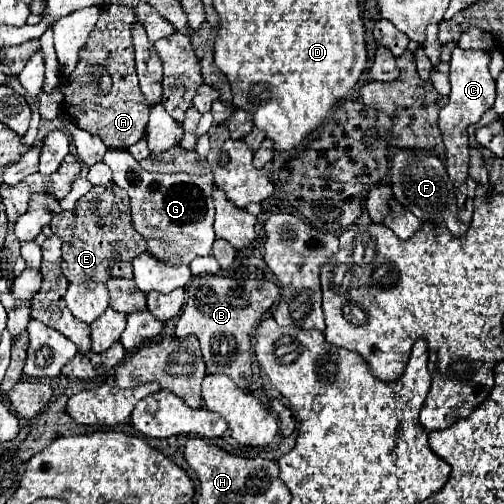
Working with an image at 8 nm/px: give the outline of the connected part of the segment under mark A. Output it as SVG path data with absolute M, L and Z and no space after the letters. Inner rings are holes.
M119 3L119 5L105 5L105 7L103 7L103 9L101 9L101 11L103 11L103 13L101 13L101 19L99 19L99 23L97 23L97 25L95 25L95 31L93 31L93 33L91 33L91 39L89 39L89 41L87 41L87 47L83 47L83 51L81 51L81 61L79 61L79 67L77 67L77 69L75 69L75 73L73 73L73 75L71 75L71 77L69 77L69 81L63 81L63 85L61 85L61 91L63 91L63 95L65 95L65 111L67 111L67 115L69 115L69 119L71 119L71 121L73 121L73 123L75 123L75 125L77 125L77 127L79 127L79 129L85 129L85 131L89 131L89 133L91 133L91 135L97 135L97 137L101 137L101 141L103 141L103 143L105 143L105 145L107 145L107 147L115 147L115 149L127 149L127 147L131 147L131 145L133 145L133 143L137 143L137 141L139 141L139 139L141 139L141 137L143 137L143 135L145 135L145 129L147 129L147 119L149 119L149 107L147 107L147 101L145 101L145 97L143 97L143 93L141 93L141 89L139 89L139 81L137 81L137 73L135 73L135 61L133 61L133 43L131 43L131 25L133 25L133 21L135 21L135 13L133 13L133 11L131 11L131 9L129 9L129 7L127 7L127 5L121 5L121 3ZM97 63L103 63L103 67L105 67L105 69L107 69L107 73L109 73L109 75L111 75L111 77L113 77L113 89L111 89L111 91L109 91L109 93L107 93L107 97L99 97L99 93L97 93L97 87L91 87L91 85L93 85L93 81L91 81L91 79L87 79L87 81L85 81L85 79L83 79L83 73L91 73L91 71L93 71L93 65L97 65Z

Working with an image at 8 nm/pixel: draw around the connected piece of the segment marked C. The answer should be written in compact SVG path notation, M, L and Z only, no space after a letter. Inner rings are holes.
M453 49L451 59L451 95L449 103L441 109L439 115L439 129L443 133L445 143L445 165L447 173L453 179L455 187L461 189L467 179L467 163L469 163L469 135L467 127L475 125L481 115L493 105L495 101L495 79L489 73L489 61L491 55L481 49Z

